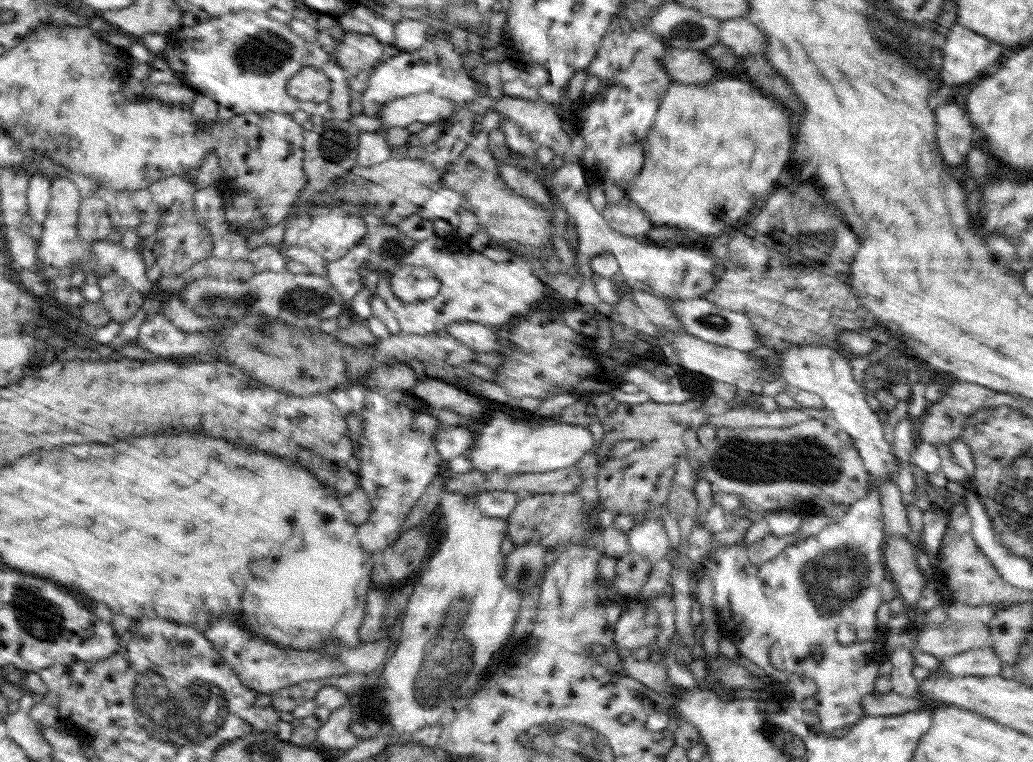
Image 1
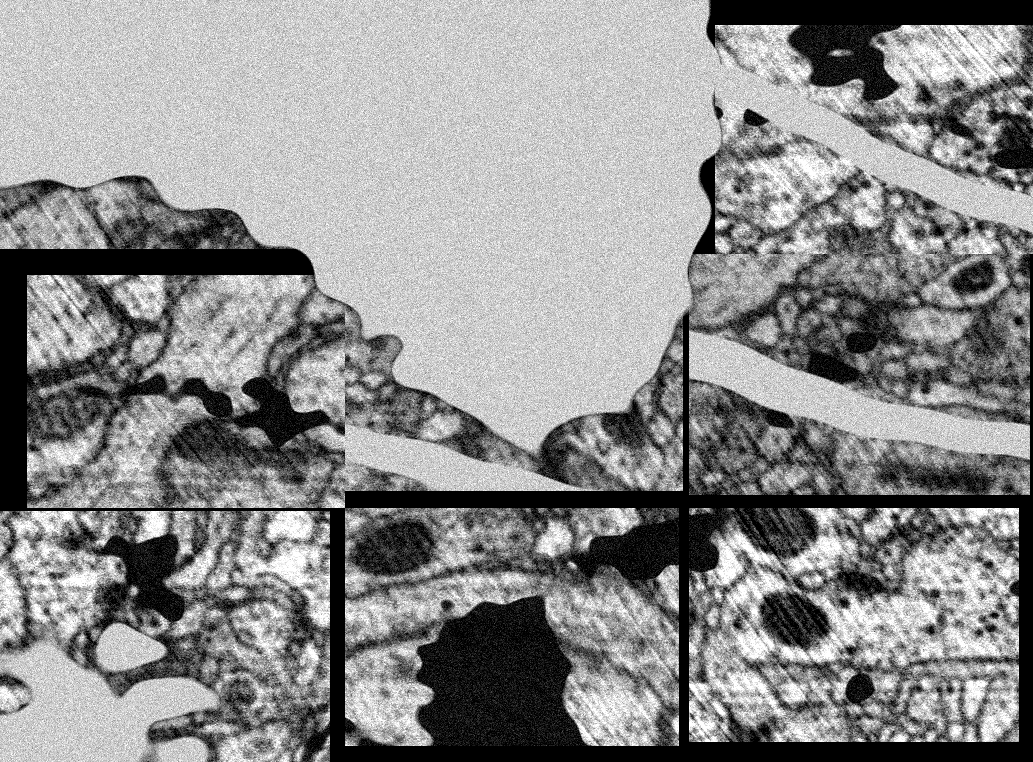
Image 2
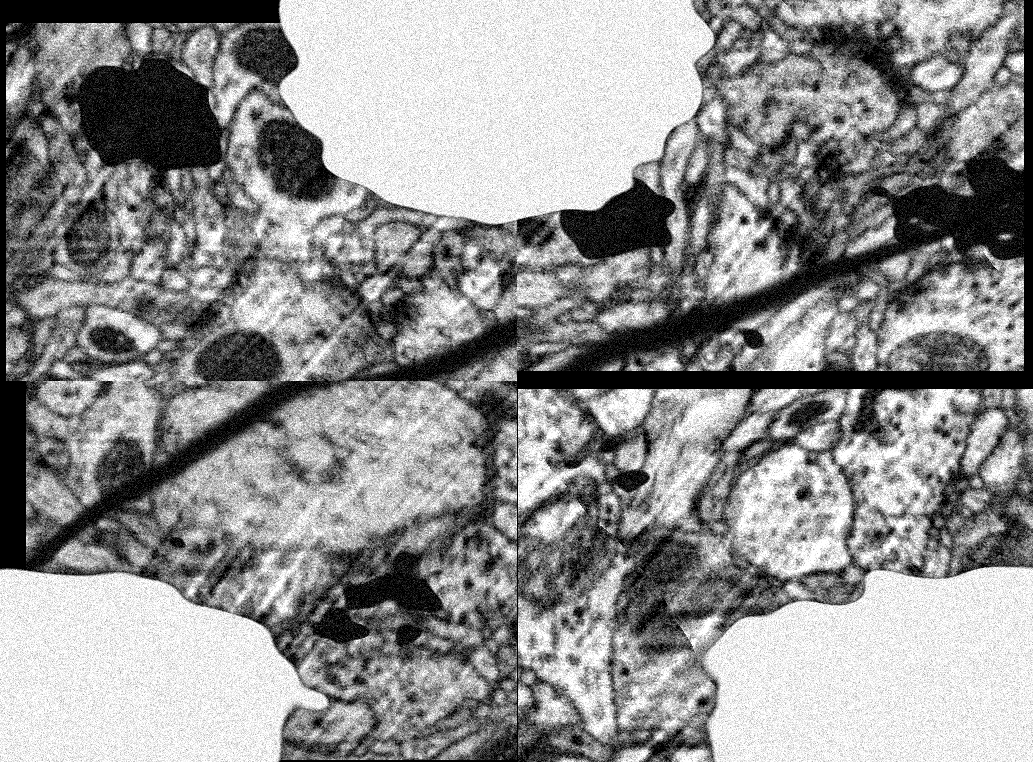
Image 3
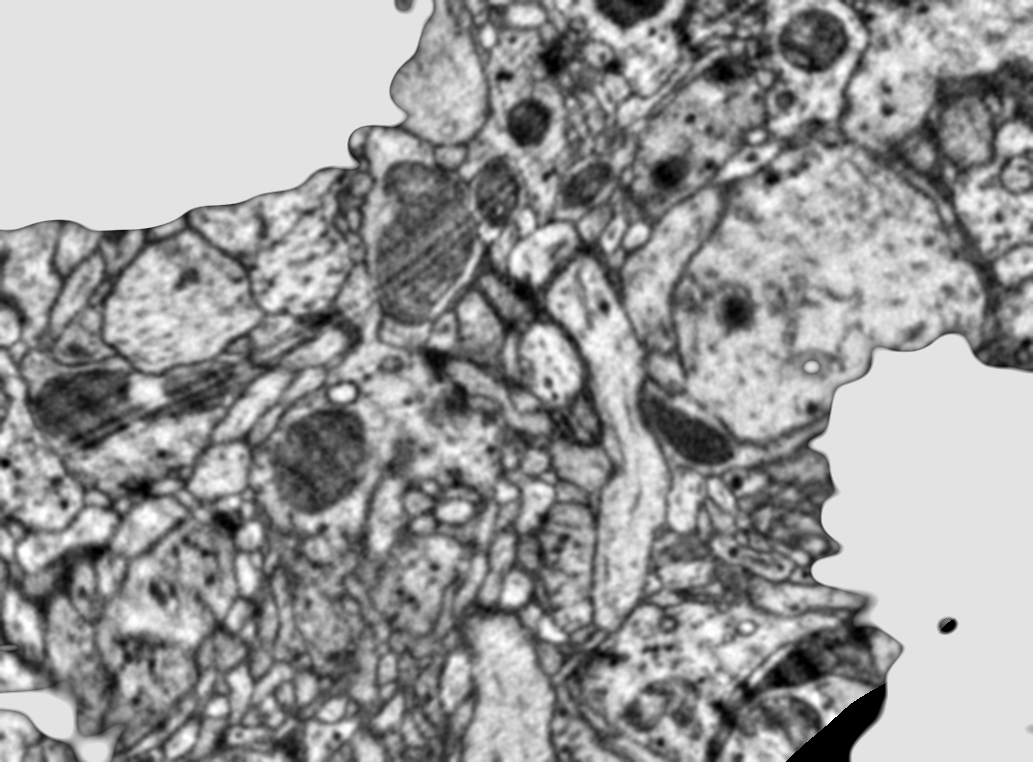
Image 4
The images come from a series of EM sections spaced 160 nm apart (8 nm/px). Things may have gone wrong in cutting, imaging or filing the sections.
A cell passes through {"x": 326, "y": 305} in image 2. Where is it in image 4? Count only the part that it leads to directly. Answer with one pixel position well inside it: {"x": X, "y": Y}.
{"x": 82, "y": 283}

